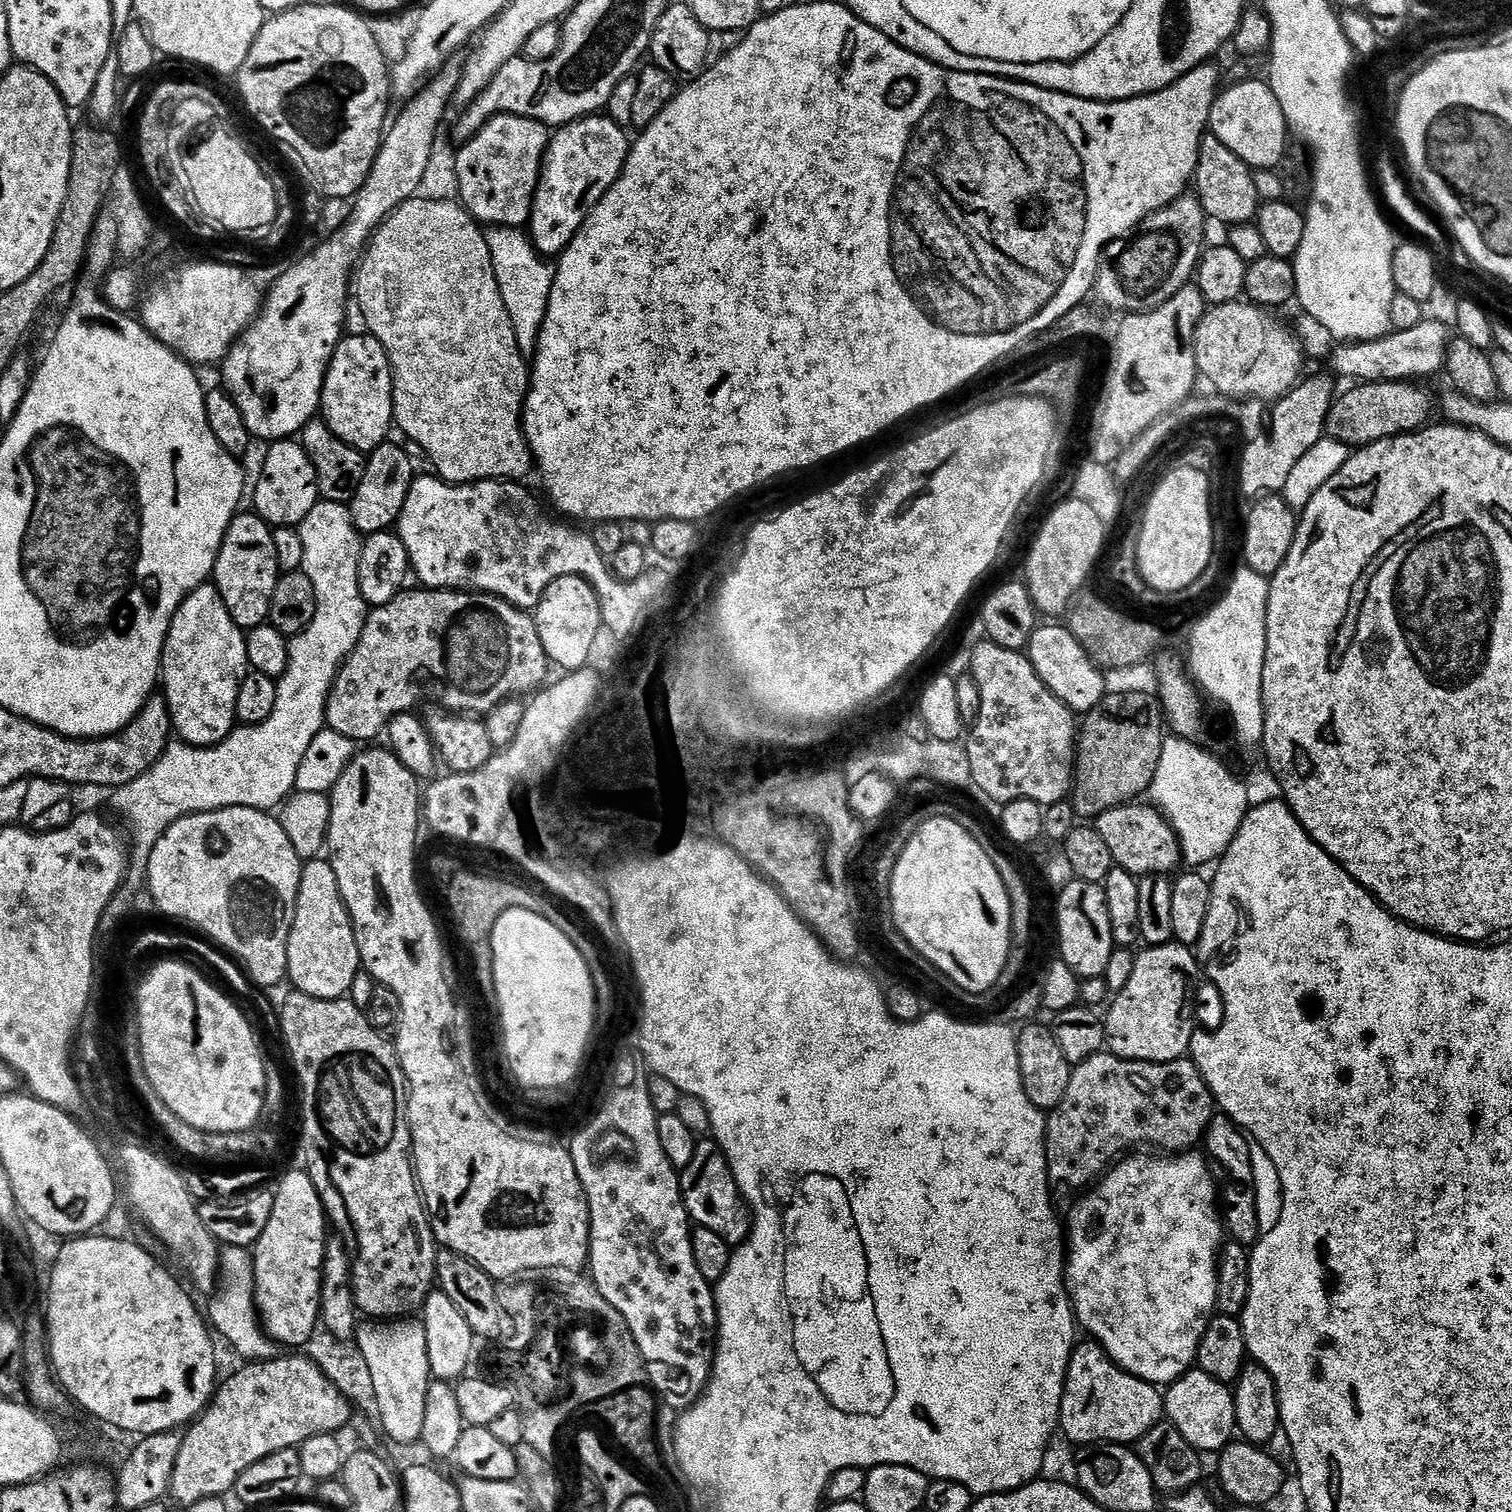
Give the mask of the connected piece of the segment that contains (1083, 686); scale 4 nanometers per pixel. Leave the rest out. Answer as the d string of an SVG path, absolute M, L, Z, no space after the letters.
M1048 622L1048 625L1037 627L1030 638L1026 655L1031 660L1034 670L1046 682L1046 686L1056 697L1071 708L1073 713L1087 714L1099 706L1106 695L1104 676L1101 665L1097 664L1088 651L1076 641L1076 635L1067 627L1059 628L1059 623Z

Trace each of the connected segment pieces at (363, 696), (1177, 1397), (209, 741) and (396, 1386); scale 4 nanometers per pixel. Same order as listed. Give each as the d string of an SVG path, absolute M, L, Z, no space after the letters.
M401 591L389 604L369 611L358 646L348 655L332 683L327 727L357 742L372 740L379 732L381 735L396 715L411 713L420 700L419 690L412 688L412 668L416 668L417 678L424 683L425 694L433 696L441 704L441 709L452 714L488 712L519 692L535 693L545 683L544 675L550 661L542 646L542 638L538 638L535 619L525 609L507 604L497 596L489 596L487 592L408 591Z
M1190 1370L1166 1392L1166 1416L1177 1430L1190 1442L1190 1446L1201 1454L1221 1450L1233 1443L1236 1424L1236 1397L1233 1389L1210 1374Z
M215 583L201 584L180 603L164 643L162 695L168 704L169 714L172 715L175 735L183 743L192 744L195 748L213 748L214 745L221 744L237 727L236 707L240 684L250 672L245 637L245 629L240 628L234 618L230 618L230 610L226 610L226 602Z
M418 1318L364 1320L357 1325L355 1343L372 1373L381 1413L381 1431L396 1443L415 1443L423 1439L426 1398L432 1383L429 1343L424 1323Z

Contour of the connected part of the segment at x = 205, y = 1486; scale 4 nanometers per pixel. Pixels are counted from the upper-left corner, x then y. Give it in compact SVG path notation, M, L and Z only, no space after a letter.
M280 1354L275 1359L248 1362L219 1385L212 1397L212 1403L206 1411L183 1433L181 1449L174 1464L170 1485L170 1496L181 1506L197 1504L203 1500L214 1500L223 1497L223 1492L231 1493L245 1471L255 1468L267 1456L275 1452L284 1452L287 1448L295 1449L314 1435L339 1433L339 1428L348 1424L354 1415L353 1405L349 1398L336 1388L326 1373L307 1355Z

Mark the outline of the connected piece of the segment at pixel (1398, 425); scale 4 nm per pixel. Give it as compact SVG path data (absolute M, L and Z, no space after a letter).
M1367 381L1349 387L1352 389L1333 401L1325 422L1325 435L1351 448L1366 448L1386 437L1419 431L1429 423L1432 398L1424 389L1414 385L1411 381Z

